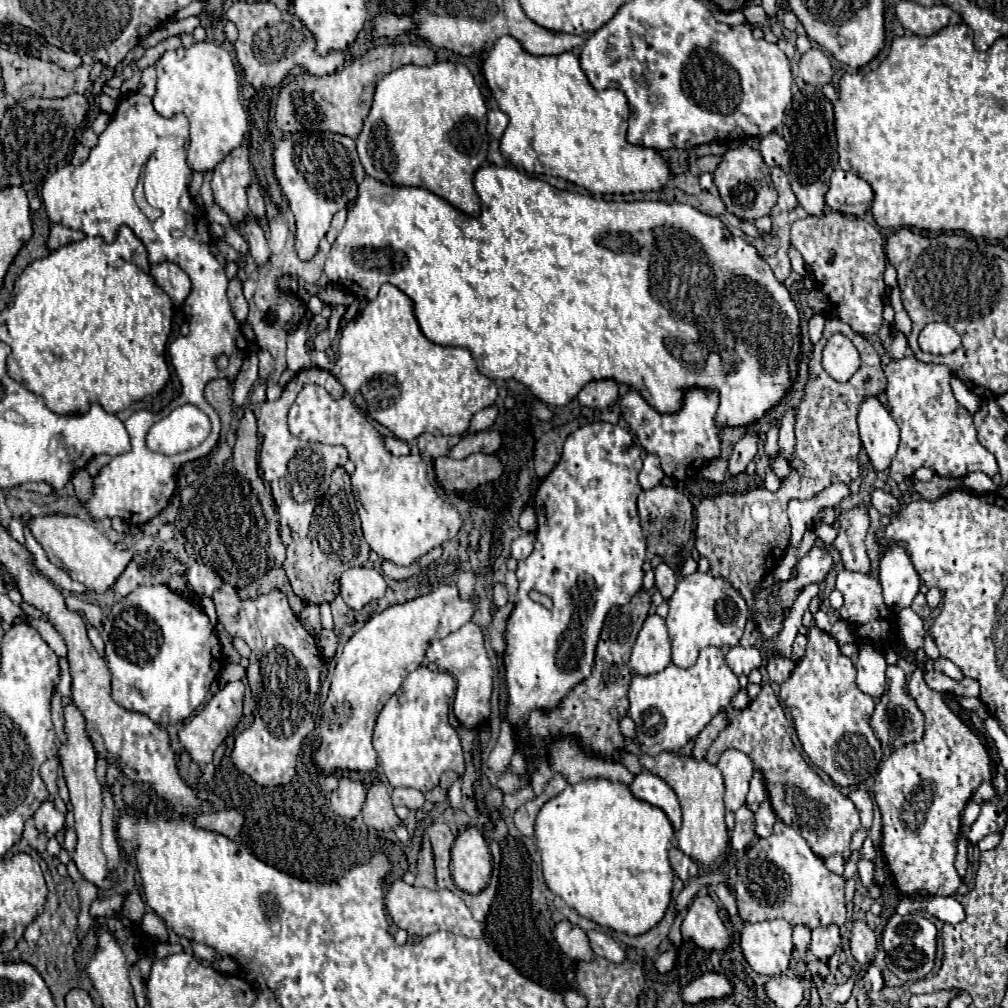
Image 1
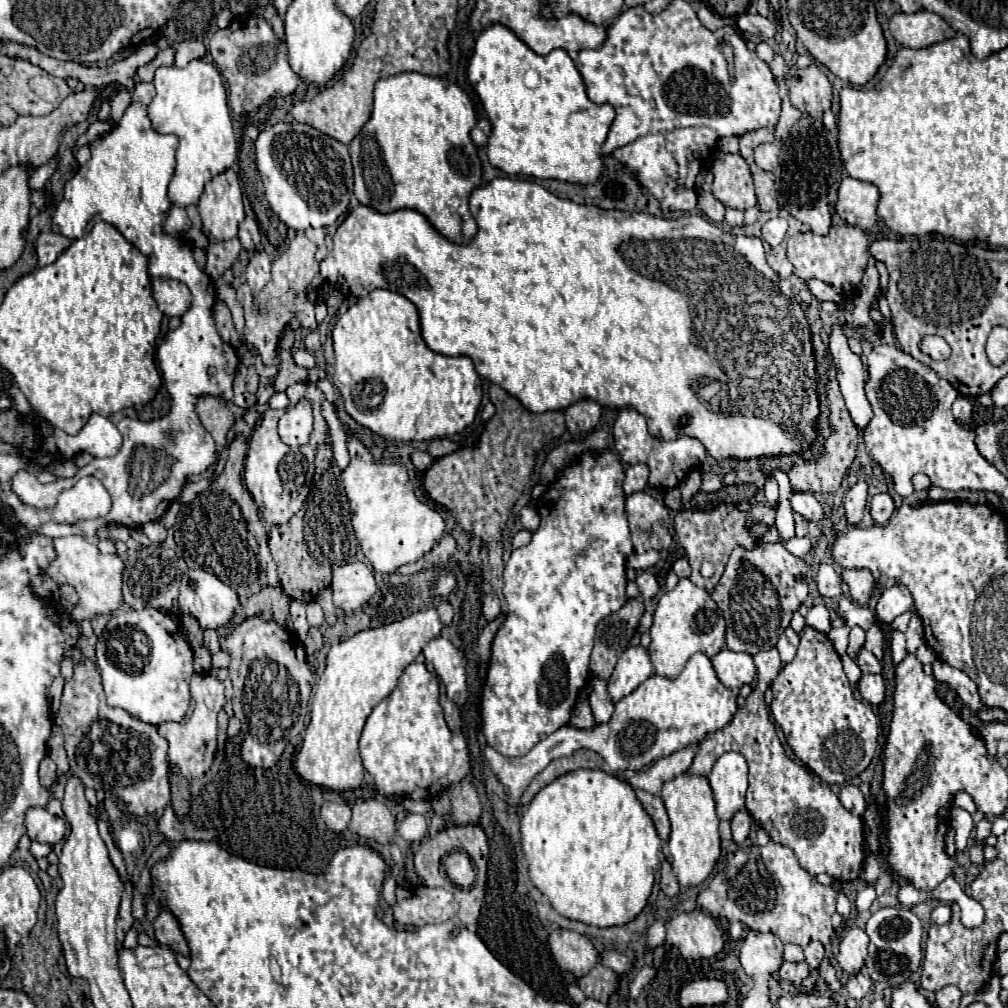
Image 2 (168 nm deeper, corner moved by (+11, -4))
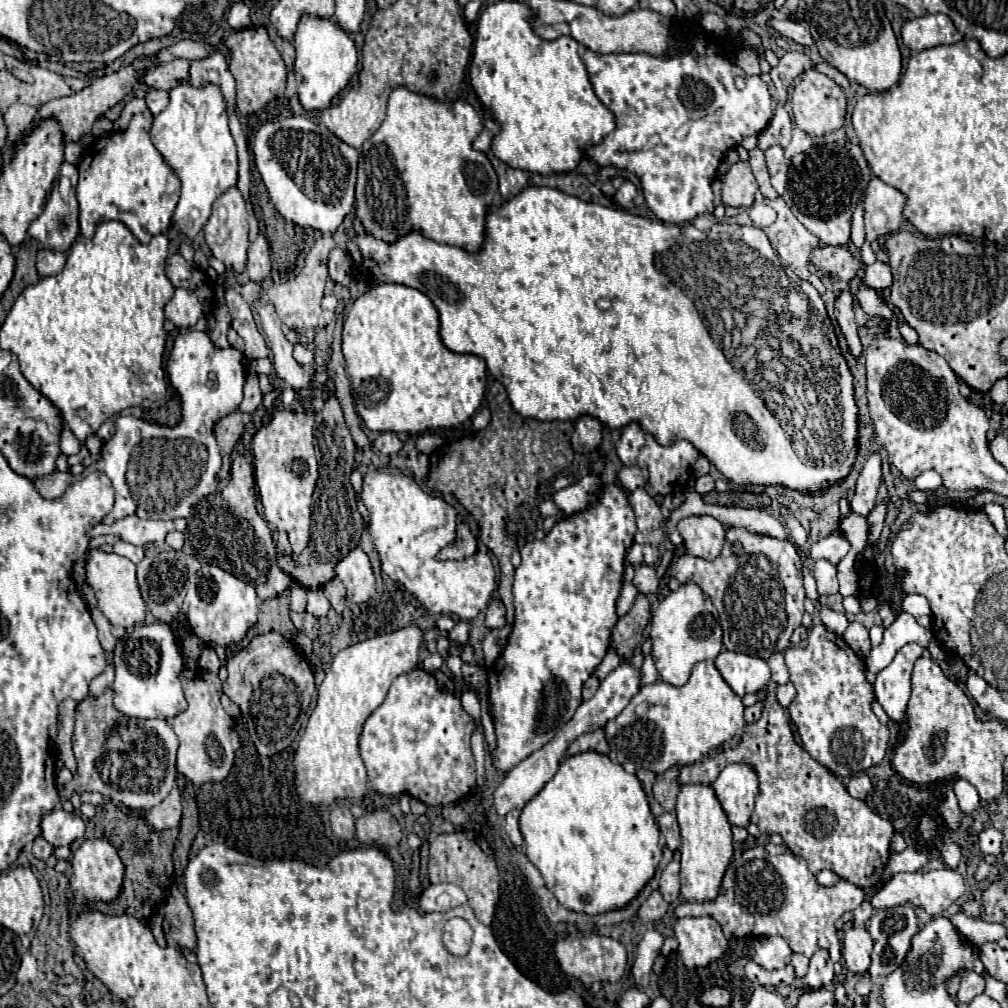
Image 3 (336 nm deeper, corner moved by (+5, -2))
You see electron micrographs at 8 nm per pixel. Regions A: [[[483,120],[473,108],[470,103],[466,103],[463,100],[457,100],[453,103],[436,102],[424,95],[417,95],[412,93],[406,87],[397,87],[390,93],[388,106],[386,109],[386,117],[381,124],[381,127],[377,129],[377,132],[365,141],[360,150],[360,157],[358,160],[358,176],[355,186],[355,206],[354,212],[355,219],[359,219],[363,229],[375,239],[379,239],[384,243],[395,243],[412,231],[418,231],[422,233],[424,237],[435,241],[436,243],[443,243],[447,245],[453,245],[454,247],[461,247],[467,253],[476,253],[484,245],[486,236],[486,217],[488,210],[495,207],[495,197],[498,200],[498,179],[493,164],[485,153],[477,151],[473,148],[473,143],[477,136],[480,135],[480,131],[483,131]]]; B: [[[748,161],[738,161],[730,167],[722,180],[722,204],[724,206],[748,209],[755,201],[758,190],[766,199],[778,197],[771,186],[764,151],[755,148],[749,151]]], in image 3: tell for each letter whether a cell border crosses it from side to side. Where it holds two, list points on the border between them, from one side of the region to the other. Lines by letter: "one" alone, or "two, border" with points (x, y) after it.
A: one
B: two, border (748, 161), (753, 175), (758, 189)

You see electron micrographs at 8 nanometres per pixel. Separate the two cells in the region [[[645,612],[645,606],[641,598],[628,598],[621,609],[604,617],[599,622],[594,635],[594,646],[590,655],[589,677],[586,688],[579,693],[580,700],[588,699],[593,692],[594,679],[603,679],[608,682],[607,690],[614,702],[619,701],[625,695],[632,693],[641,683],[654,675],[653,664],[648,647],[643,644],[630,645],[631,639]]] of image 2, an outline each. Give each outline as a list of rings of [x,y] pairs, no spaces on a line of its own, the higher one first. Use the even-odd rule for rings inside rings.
[[[628,598],[621,609],[615,611],[615,613],[611,613],[608,617],[604,617],[599,622],[594,635],[594,646],[590,655],[589,677],[586,682],[586,688],[579,693],[578,698],[580,700],[588,699],[589,695],[593,692],[594,679],[608,681],[611,678],[619,656],[630,645],[629,643],[631,643],[631,639],[634,633],[636,633],[635,631],[638,630],[643,612],[645,612],[645,606],[641,598]]]
[[[643,644],[628,645],[621,653],[611,678],[608,679],[607,690],[614,702],[632,693],[641,683],[654,675],[653,664],[648,647]]]

